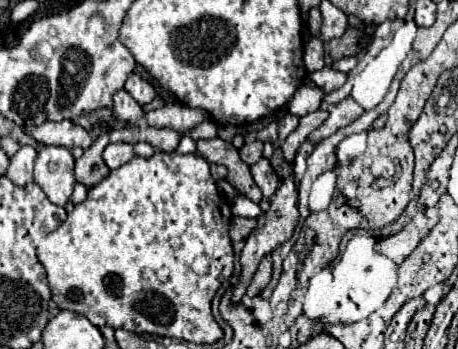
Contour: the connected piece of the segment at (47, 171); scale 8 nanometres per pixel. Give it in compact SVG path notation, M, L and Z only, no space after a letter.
M43 146L37 152L35 182L57 206L65 206L73 194L74 166L75 159L67 148Z

